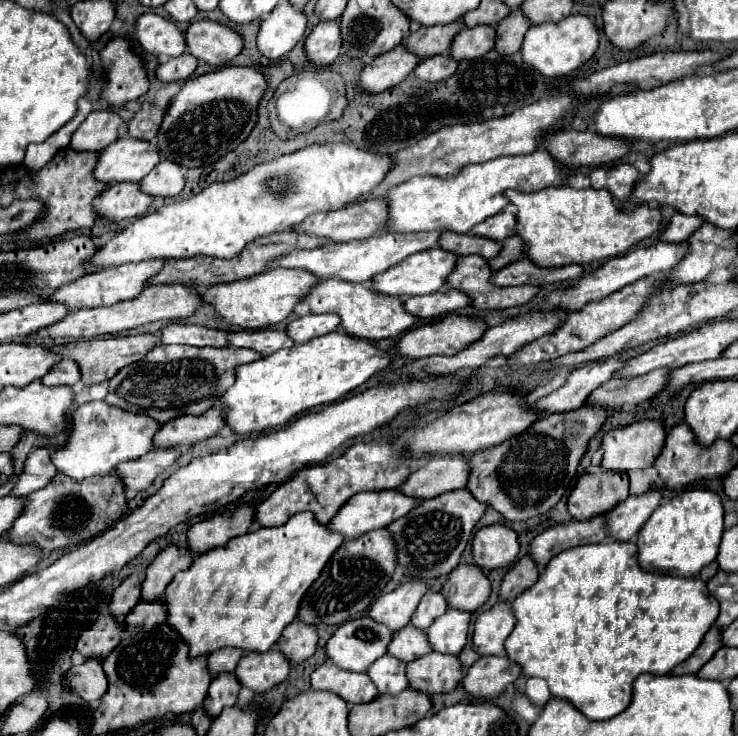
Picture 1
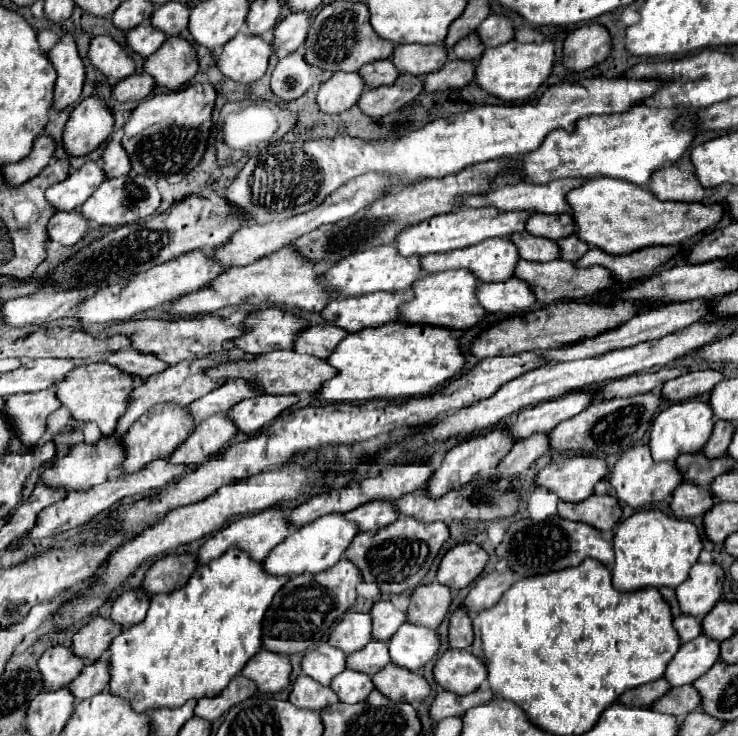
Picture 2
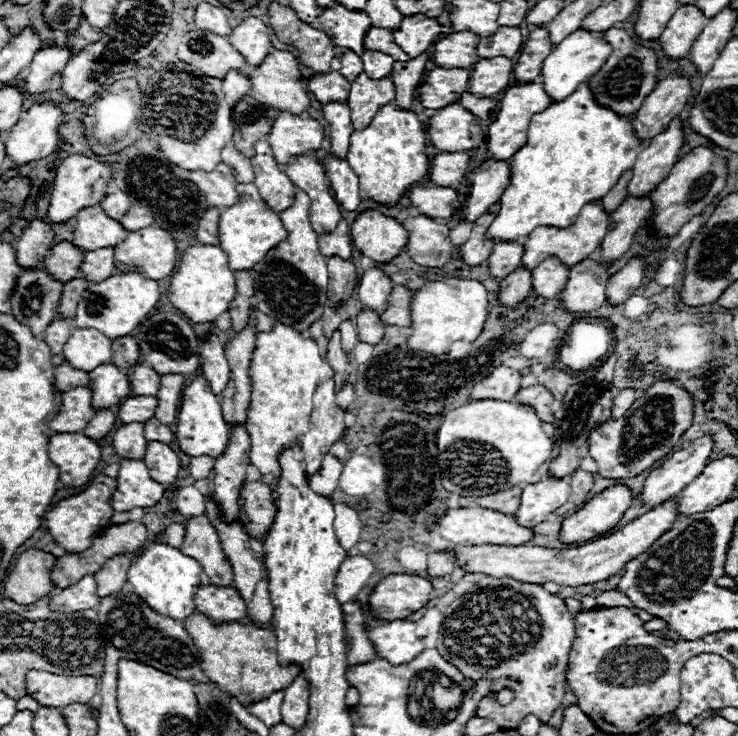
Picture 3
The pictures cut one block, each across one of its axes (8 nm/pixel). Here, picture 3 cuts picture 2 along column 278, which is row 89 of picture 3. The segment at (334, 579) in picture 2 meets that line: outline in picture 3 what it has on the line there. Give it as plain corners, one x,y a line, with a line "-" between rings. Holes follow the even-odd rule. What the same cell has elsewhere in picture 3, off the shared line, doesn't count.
610,28
604,32
604,40
608,40
608,44
612,44
612,54
608,56
604,66
594,76
588,78
592,96
600,106
606,106
620,116
634,114
634,112
638,112
640,104
654,90
654,86
658,82
658,58
654,54
654,50
636,44
634,38
626,30

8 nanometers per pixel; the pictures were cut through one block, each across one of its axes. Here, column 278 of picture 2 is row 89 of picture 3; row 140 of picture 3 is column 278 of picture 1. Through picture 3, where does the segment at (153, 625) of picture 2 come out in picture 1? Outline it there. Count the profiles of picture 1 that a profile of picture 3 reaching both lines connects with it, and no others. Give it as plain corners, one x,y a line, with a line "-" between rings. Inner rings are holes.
300,512
282,526
262,526
228,540
224,546
210,548
168,584
164,594
168,624
188,640
192,656
210,654
224,646
268,652
282,630
296,620
302,596
342,542
340,532
320,524
312,512

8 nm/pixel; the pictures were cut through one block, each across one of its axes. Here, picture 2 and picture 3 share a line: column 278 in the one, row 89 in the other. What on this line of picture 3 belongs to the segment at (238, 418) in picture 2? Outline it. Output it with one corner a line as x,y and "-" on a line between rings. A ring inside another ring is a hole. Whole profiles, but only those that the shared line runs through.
422,52
416,58
410,58
408,62
396,62
392,68
392,82
396,86
396,98
394,98
394,106
398,108
406,108
410,110
412,106
412,98
414,98
414,90
420,82
420,76
424,74
424,66
426,60
430,58
428,52

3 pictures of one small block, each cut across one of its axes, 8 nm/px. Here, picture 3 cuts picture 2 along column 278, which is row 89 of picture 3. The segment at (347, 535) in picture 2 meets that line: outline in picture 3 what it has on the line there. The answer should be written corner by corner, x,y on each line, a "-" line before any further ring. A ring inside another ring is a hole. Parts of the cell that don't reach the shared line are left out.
584,30
572,32
558,46
554,46
554,50
548,54
548,58
542,64
540,78
542,78
542,84
544,84
544,92
550,96
552,102
562,102
582,82
586,82
594,72
598,72
602,68
604,60
608,60
608,56
610,56
610,52
612,52
610,44
606,44
598,34
584,32

